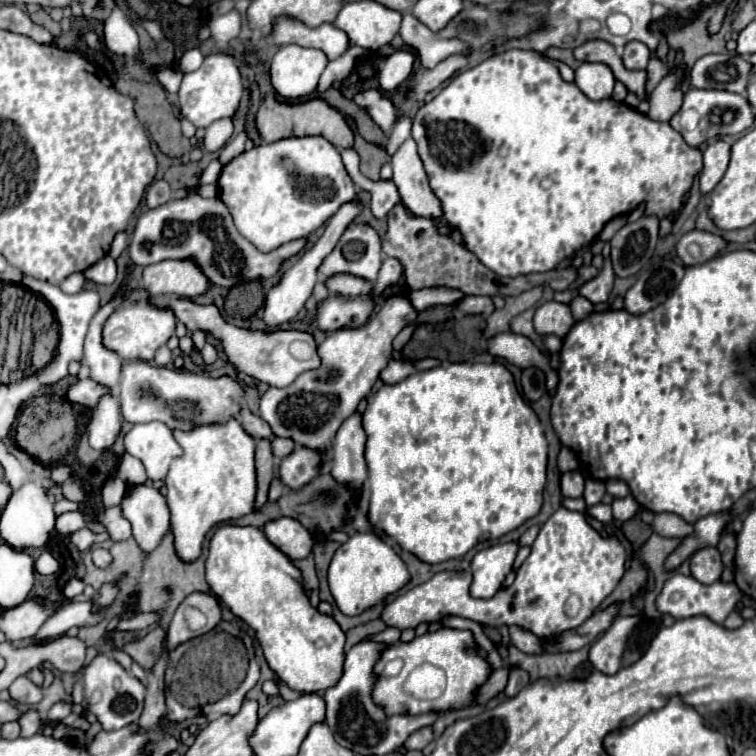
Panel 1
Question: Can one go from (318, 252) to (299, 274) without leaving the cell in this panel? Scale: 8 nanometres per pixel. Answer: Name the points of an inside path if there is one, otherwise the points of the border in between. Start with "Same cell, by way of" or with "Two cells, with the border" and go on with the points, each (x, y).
Same cell, by way of (306, 263)

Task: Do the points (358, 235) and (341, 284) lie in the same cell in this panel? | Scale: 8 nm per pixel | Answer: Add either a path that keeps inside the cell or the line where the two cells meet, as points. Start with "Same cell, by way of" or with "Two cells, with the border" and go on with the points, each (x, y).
Two cells, with the border (325, 279), (329, 279), (330, 275), (350, 274), (353, 276), (358, 276), (359, 278), (364, 278), (365, 280), (372, 282), (373, 284)

